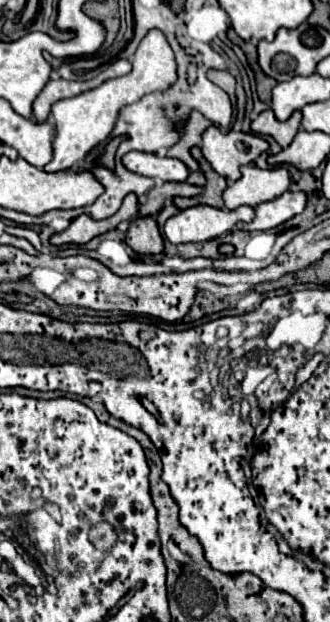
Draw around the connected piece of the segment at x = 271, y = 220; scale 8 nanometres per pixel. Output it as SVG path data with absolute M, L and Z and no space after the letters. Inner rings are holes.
M285 192L271 202L261 202L255 208L255 218L251 222L239 222L241 230L269 230L305 208L305 192Z

